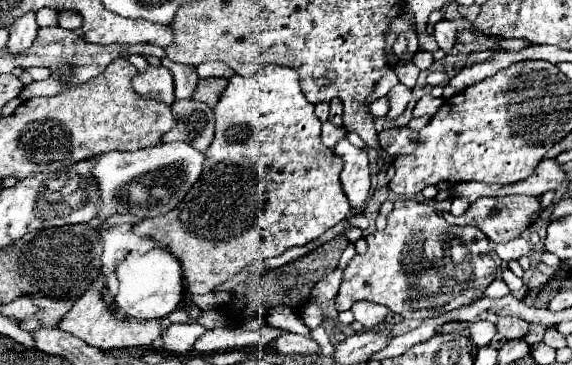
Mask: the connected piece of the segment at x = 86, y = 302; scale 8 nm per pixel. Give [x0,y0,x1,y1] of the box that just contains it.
[58,275,162,349]

